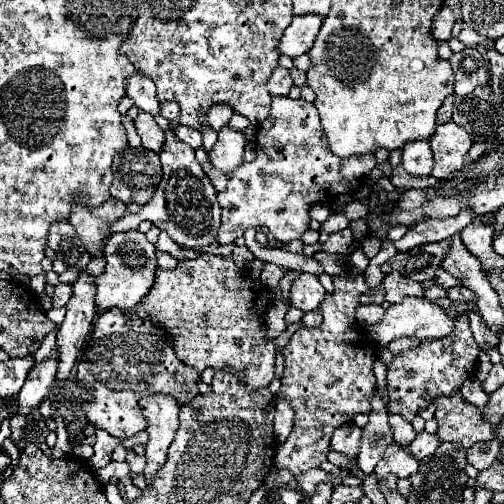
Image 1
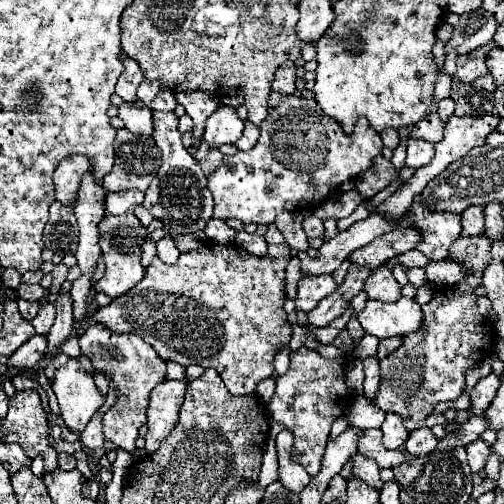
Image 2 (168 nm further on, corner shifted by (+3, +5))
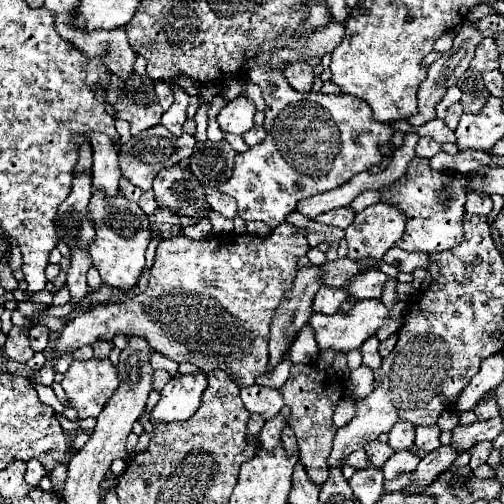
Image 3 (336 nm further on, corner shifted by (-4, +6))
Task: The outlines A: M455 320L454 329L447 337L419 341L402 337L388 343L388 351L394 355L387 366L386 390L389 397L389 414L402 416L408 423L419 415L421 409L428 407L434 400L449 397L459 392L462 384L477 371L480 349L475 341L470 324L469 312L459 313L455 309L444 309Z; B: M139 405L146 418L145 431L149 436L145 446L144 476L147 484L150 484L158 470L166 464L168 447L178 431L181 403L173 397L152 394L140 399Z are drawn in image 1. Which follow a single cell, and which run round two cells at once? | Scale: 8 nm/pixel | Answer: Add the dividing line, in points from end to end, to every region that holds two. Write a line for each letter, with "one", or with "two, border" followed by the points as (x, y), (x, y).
A: two, border (421, 342), (412, 348), (398, 352), (394, 356)
B: one

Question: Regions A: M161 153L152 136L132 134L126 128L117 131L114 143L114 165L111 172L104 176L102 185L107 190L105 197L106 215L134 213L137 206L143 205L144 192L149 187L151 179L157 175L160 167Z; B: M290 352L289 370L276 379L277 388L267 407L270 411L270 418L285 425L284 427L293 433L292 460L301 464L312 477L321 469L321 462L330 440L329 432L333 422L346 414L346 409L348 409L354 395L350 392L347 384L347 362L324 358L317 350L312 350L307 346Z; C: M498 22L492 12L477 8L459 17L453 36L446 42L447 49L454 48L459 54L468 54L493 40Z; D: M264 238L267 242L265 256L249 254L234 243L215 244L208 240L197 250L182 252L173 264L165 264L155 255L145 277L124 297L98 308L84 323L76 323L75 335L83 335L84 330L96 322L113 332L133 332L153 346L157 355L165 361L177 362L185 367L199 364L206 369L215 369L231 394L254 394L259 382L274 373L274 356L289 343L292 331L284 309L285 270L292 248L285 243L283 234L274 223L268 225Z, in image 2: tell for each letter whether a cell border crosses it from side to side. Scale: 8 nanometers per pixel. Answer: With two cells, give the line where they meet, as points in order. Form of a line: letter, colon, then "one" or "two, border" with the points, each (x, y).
A: two, border (108, 193), (124, 189), (138, 189), (143, 193)
B: one
C: one
D: one

